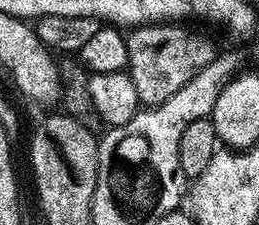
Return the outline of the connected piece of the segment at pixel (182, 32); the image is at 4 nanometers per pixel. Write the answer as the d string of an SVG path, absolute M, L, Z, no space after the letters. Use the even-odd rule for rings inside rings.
M151 22L133 29L126 36L128 71L143 105L153 106L172 98L184 82L214 60L216 47L202 32L185 28L182 22Z

